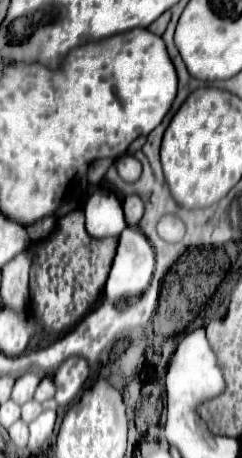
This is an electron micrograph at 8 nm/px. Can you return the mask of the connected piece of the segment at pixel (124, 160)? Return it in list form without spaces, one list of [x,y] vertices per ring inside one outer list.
[[[123,154],[121,158],[115,160],[115,166],[117,166],[117,172],[119,176],[125,180],[125,182],[133,182],[141,176],[141,162],[135,158],[135,156],[129,156],[129,154]]]

